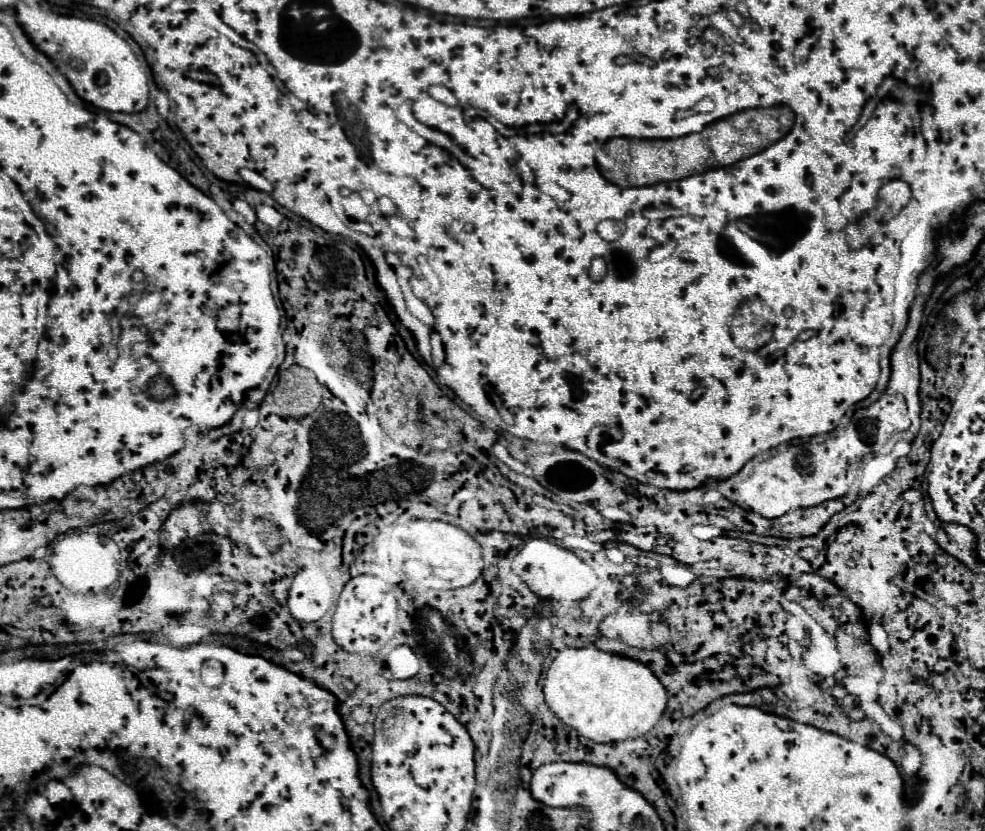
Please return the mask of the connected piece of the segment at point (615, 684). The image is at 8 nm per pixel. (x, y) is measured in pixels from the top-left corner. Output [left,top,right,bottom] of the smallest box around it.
[542,647,668,743]

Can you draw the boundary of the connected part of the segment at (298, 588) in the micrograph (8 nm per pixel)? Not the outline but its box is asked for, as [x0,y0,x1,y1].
[288,567,332,623]

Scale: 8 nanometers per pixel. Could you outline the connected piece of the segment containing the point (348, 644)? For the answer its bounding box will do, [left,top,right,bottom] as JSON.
[332,575,398,655]

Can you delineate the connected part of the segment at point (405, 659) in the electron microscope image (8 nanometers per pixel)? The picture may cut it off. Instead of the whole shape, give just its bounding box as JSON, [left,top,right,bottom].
[386,645,421,680]

